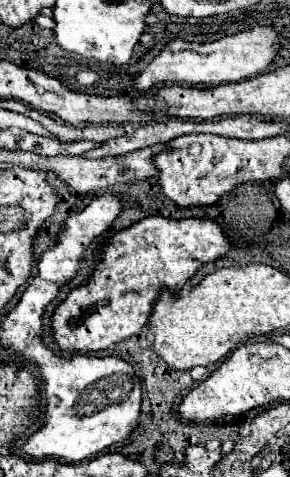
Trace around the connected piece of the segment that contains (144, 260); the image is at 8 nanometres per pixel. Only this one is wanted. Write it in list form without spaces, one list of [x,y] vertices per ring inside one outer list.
[[[146,217],[118,231],[102,249],[102,261],[94,277],[74,289],[54,311],[54,339],[64,351],[92,353],[138,333],[162,289],[178,293],[204,263],[222,259],[232,241],[214,219],[166,219]]]

